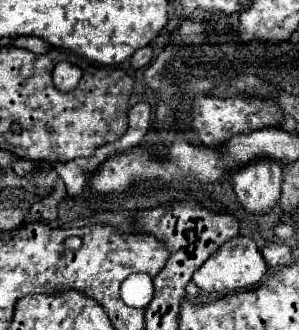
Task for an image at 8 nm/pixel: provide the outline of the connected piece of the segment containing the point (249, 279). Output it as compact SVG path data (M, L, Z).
M235 237L223 243L199 269L193 273L193 283L203 291L237 291L257 285L267 273L267 263L257 249L255 241L249 237Z

